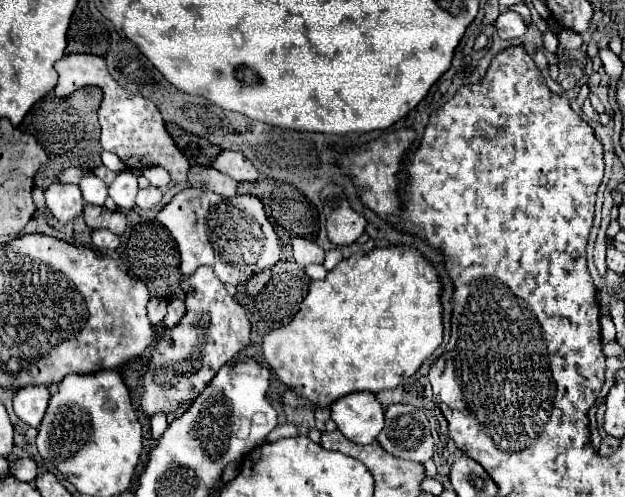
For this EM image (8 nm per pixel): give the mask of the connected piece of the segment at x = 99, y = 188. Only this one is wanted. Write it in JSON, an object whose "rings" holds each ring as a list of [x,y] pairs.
{"rings":[[[88,173],[82,177],[80,189],[82,189],[84,201],[92,203],[92,205],[104,205],[106,197],[108,197],[108,185],[102,179],[98,179],[94,173]]]}

